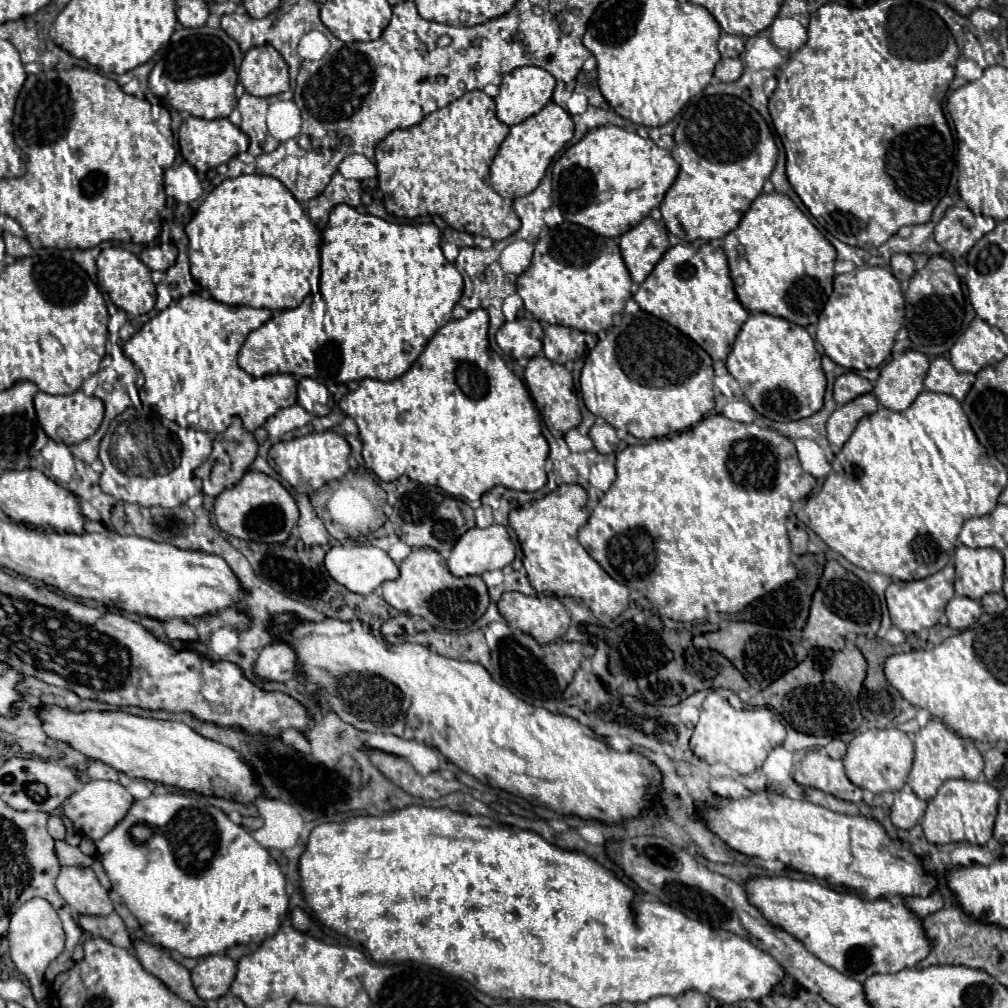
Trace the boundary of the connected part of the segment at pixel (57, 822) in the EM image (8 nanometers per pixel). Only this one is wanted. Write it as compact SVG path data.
M50 816L50 820L48 820L48 832L50 832L50 836L54 840L64 840L66 826L64 826L64 822L62 822L60 816Z

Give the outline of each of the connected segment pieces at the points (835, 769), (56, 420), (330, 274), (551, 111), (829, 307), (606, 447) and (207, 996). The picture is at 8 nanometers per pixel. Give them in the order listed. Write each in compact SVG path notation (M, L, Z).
M810 750L794 772L794 780L802 786L818 788L840 800L860 802L862 790L854 786L844 774L842 760L834 760L822 750Z
M76 390L70 396L52 396L52 394L38 392L34 396L34 408L36 408L38 422L48 434L48 438L52 438L58 444L68 444L68 446L90 438L98 430L104 418L104 404L94 396L92 398L86 396L82 390Z
M338 204L330 212L320 256L319 291L308 294L294 310L274 312L266 324L246 338L238 364L250 376L298 374L320 380L326 386L364 378L390 382L402 376L438 328L452 320L452 308L462 296L462 276L444 258L436 224L390 224L378 216L360 214L348 204Z
M548 102L538 114L510 128L510 134L502 142L492 166L490 166L490 184L502 198L518 198L532 192L546 174L552 158L572 140L574 122L572 116L558 106L556 102Z
M836 257L836 276L834 278L834 292L830 294L824 310L820 312L820 320L816 324L818 334L815 340L818 340L824 346L824 352L840 366L848 368L848 370L868 370L868 368L878 368L892 352L892 344L894 344L894 336L900 330L902 322L904 322L904 294L902 288L898 284L898 280L892 276L890 262L884 268L882 266L866 266L857 265L848 260L838 260Z
M594 424L592 430L590 430L590 438L594 442L594 448L600 452L600 454L612 454L616 452L620 440L616 436L616 430L610 426L610 424Z
M206 956L192 970L192 982L202 1000L218 1000L230 990L236 976L236 962L228 956Z

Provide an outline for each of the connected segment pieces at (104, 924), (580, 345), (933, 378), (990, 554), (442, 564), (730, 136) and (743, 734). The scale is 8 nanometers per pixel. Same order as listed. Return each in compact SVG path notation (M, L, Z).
M112 912L110 916L78 916L78 924L84 932L92 936L100 936L112 942L114 946L126 948L130 952L134 950L132 936L128 934L128 928L124 926L124 922L116 912Z
M548 326L544 334L544 356L552 362L558 362L562 358L576 360L584 354L584 334L574 328L564 326Z
M934 358L930 362L930 370L926 374L924 386L930 392L940 392L940 394L948 394L954 396L956 400L964 400L968 390L972 388L972 384L976 382L974 374L966 374L966 372L958 372L948 358Z
M968 548L954 550L956 564L956 594L980 600L986 594L1000 592L1004 582L1004 558L994 548Z
M414 548L410 556L400 564L400 576L384 582L384 600L408 614L416 614L428 620L436 628L448 628L452 632L472 626L488 608L488 588L480 576L458 578L450 574L446 560L432 548Z
M696 96L682 112L674 132L674 142L672 156L680 164L680 172L660 204L662 220L668 232L678 236L682 242L724 238L738 226L744 212L762 192L764 180L770 178L776 166L778 148L766 120L736 96Z
M710 692L700 708L700 720L690 738L690 750L706 764L720 762L738 774L752 774L764 764L768 752L780 746L784 738L784 726L768 708L734 710L718 692Z

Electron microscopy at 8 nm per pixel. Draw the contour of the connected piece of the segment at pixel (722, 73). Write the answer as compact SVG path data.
M722 58L718 64L716 64L716 70L714 70L714 76L722 82L734 82L742 76L742 62L738 58Z

